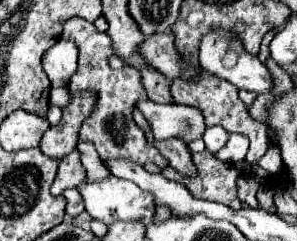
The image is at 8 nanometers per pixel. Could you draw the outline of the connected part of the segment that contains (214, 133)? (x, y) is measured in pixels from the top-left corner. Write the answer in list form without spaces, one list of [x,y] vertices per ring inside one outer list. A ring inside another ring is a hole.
[[[220,125],[218,127],[208,127],[206,133],[204,133],[204,143],[206,143],[206,149],[212,151],[212,153],[218,153],[226,141],[228,141],[230,133],[226,129],[222,129]]]

